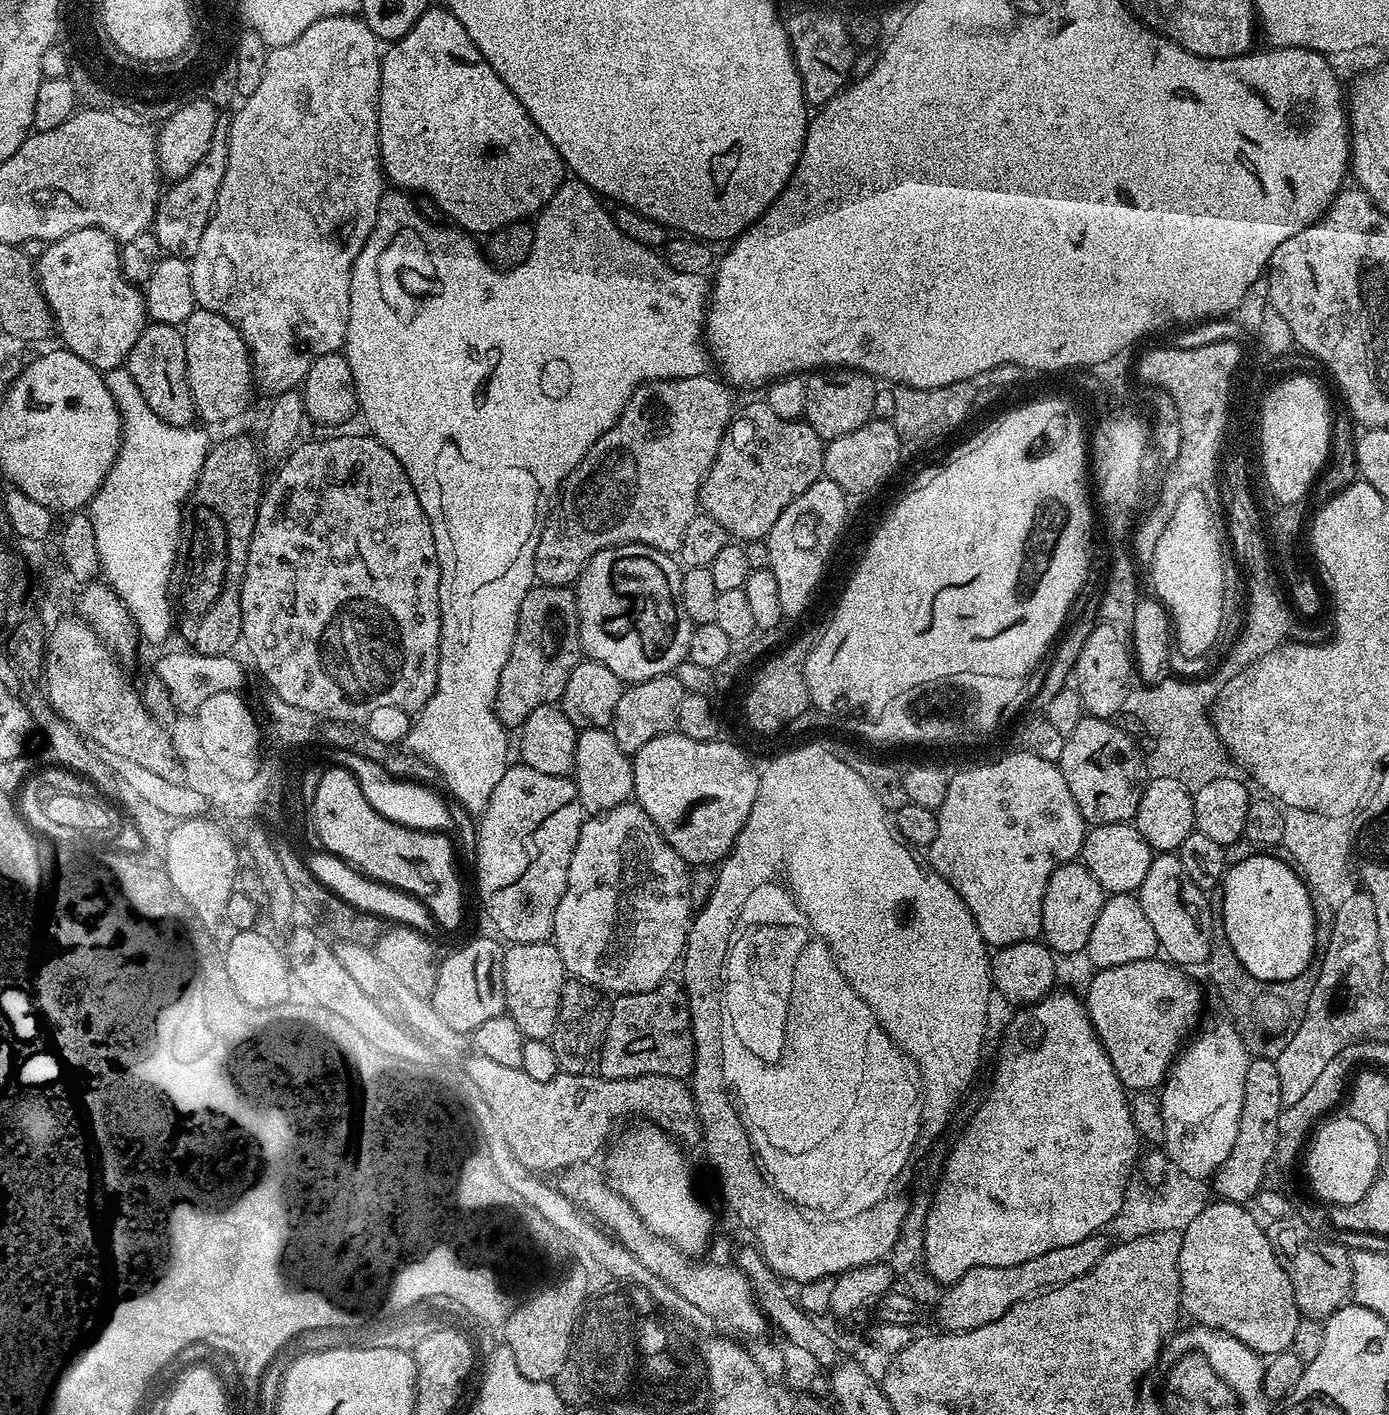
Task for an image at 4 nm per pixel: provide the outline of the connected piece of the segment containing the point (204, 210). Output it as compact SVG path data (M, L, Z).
M217 121L210 150L202 154L202 162L198 162L198 166L194 166L194 170L190 170L190 174L186 174L181 180L171 181L160 193L151 231L156 233L161 253L185 258L191 258L196 253L198 242L202 242L202 230L206 230L208 219L216 205L222 178L226 178L227 165L228 141L224 138L223 124Z

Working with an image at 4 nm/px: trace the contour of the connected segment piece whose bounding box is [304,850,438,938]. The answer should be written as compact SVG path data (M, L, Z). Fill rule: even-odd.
M323 850L315 851L308 856L305 855L305 868L321 887L335 893L340 900L344 900L347 904L362 909L364 912L374 913L383 919L390 918L393 923L417 930L427 938L434 937L435 932L438 932L436 920L420 900L416 900L413 896L399 891L391 885L383 884L380 881L373 880L372 877L367 877L364 873L357 871L352 865L345 863L342 859L338 859L332 853Z

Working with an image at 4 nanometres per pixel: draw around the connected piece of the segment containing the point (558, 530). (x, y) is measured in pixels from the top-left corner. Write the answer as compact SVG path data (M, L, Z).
M711 375L691 376L690 378L674 378L673 380L647 380L644 384L639 384L634 390L634 394L626 402L622 410L620 420L582 458L582 462L560 485L558 495L551 505L550 511L546 516L546 523L540 529L538 538L538 550L534 550L534 570L536 578L540 584L559 584L561 586L575 585L580 578L580 573L594 558L596 552L601 552L607 548L613 548L619 544L645 544L659 552L676 554L680 551L682 534L686 534L686 526L698 515L698 505L700 503L700 487L706 478L708 471L712 469L714 458L718 454L718 446L724 437L724 431L728 429L728 423L732 421L734 407L732 408L733 389L721 379L711 380Z

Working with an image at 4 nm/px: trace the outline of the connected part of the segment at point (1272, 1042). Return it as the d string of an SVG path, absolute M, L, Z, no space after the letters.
M1216 890L1209 891L1208 905L1212 911L1212 941L1210 942L1210 954L1206 961L1208 976L1212 979L1212 984L1216 987L1216 992L1220 995L1221 1002L1228 1007L1229 1014L1233 1016L1229 1017L1234 1021L1240 1035L1243 1036L1245 1045L1252 1050L1257 1048L1260 1051L1257 1053L1260 1054L1267 1053L1264 1052L1267 1048L1272 1048L1271 1050L1279 1049L1286 1042L1290 1042L1290 1038L1294 1038L1294 1030L1298 1030L1298 1026L1302 1022L1305 999L1312 993L1314 982L1318 980L1319 959L1314 958L1302 974L1298 974L1289 980L1259 980L1254 978L1254 974L1250 974L1242 966L1242 962L1238 962L1238 958L1234 954L1234 950L1224 933L1223 895Z

